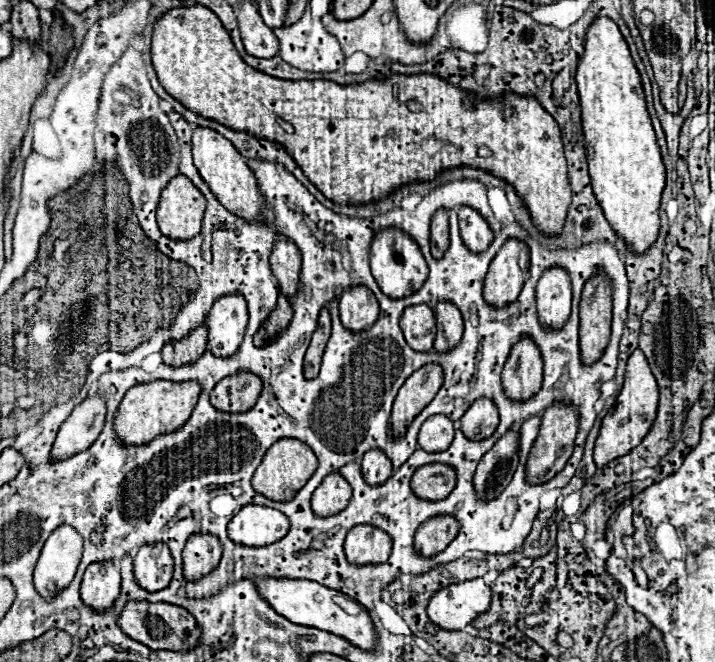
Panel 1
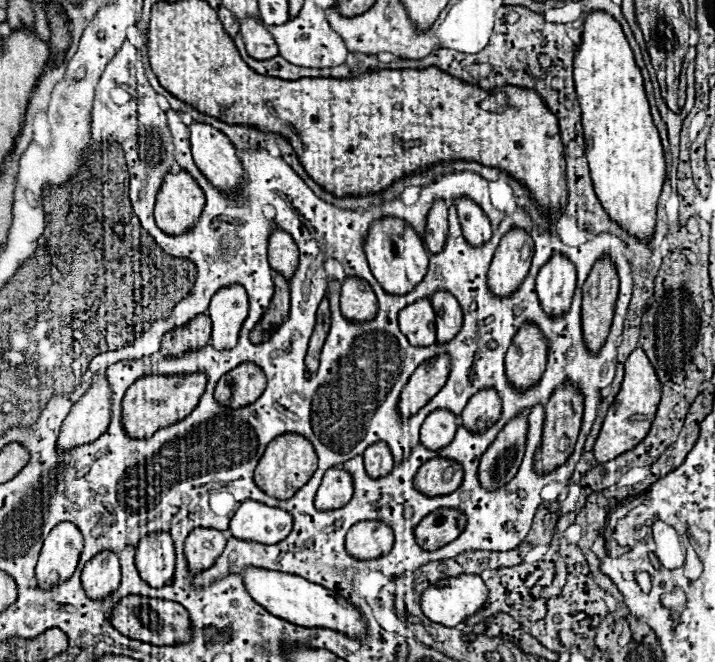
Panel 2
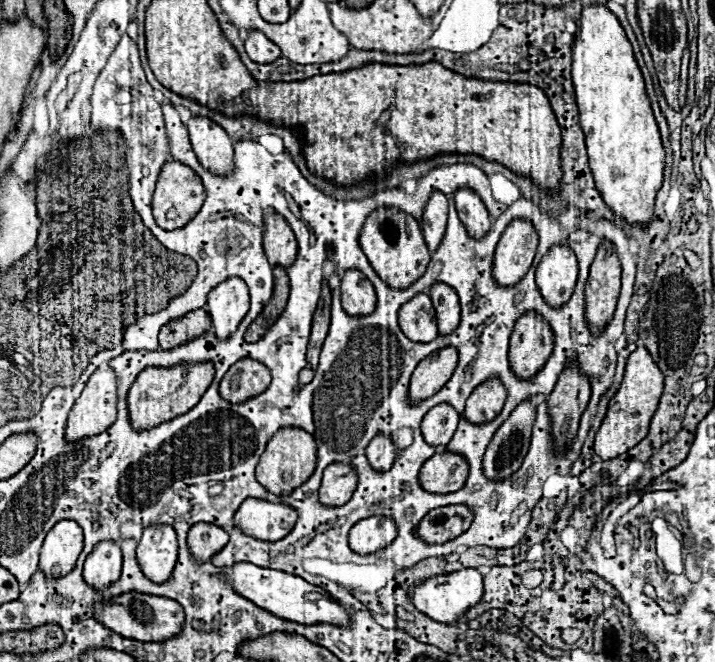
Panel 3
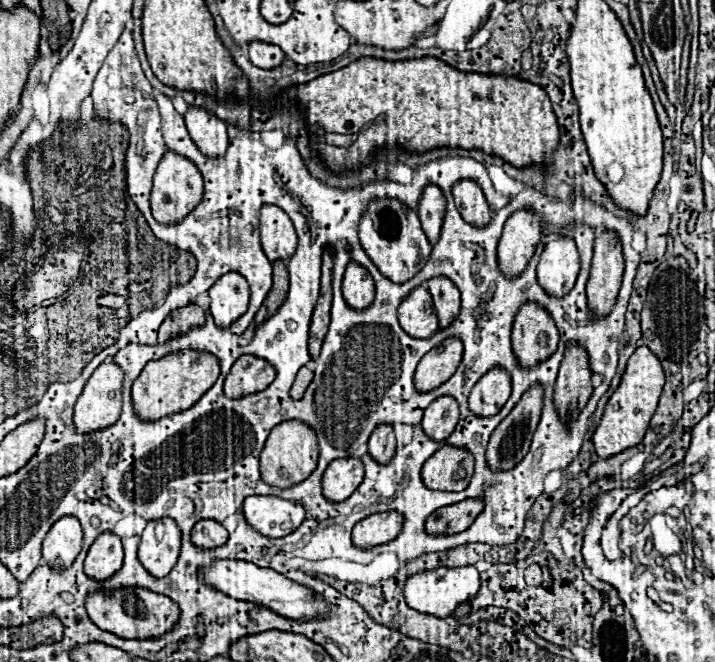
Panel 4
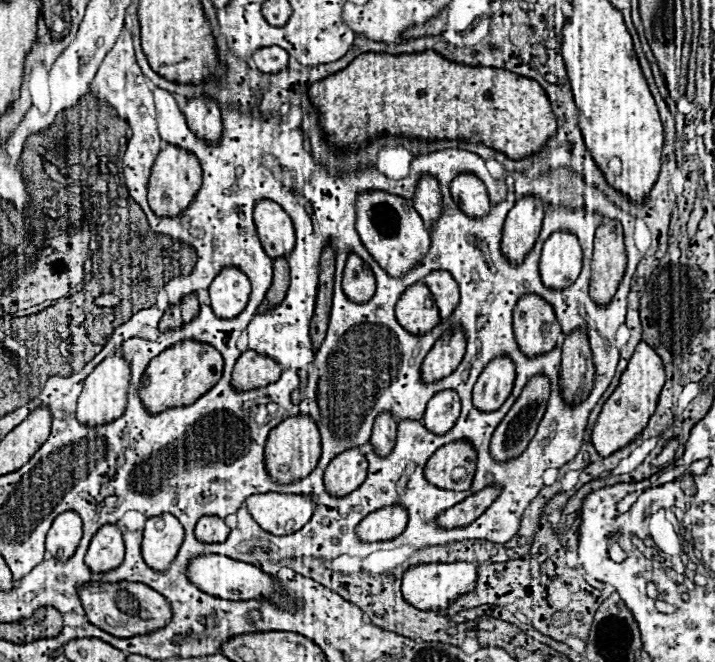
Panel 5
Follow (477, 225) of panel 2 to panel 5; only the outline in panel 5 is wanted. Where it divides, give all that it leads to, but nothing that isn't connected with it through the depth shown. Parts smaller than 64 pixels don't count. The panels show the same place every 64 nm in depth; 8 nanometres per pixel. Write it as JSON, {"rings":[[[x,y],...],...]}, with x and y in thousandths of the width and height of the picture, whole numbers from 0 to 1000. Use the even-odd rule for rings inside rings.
{"rings":[[[641,263],[629,278],[629,293],[646,320],[655,326],[677,326],[685,314],[685,299],[677,275],[666,263]]]}

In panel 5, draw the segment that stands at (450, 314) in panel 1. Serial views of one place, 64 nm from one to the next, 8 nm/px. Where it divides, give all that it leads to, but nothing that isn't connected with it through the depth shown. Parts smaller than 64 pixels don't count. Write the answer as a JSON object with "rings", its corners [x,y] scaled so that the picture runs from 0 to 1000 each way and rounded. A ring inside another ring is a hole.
{"rings":[[[607,408],[590,426],[599,429],[599,435],[610,453],[610,462],[615,468],[615,480],[624,483],[632,474],[632,465],[638,465],[638,459],[643,453],[638,423],[624,408]]]}

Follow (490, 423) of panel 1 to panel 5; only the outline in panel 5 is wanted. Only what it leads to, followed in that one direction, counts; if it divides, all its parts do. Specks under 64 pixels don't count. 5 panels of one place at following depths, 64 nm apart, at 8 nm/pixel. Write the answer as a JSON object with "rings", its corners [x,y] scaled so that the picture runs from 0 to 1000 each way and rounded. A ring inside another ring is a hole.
{"rings":[[[697,538],[683,547],[660,589],[660,607],[677,622],[688,622],[705,610],[713,598],[722,574],[722,556],[716,541]]]}

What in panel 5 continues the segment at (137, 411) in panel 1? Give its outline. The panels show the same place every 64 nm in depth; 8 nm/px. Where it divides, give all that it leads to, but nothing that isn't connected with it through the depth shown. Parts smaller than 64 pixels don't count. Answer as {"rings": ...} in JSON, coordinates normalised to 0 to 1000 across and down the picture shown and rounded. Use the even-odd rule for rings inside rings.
{"rings":[[[255,514],[210,544],[196,577],[196,601],[210,622],[269,610],[310,571],[310,559],[313,541],[299,523],[283,520],[277,514]]]}

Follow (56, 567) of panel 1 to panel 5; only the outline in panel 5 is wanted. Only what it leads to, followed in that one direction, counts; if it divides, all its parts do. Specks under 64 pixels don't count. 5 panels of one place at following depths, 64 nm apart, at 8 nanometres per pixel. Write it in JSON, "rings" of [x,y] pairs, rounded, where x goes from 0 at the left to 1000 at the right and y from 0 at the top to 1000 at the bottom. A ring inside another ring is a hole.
{"rings":[[[92,770],[78,779],[64,810],[64,834],[81,846],[95,846],[115,813],[115,782],[103,770]]]}

